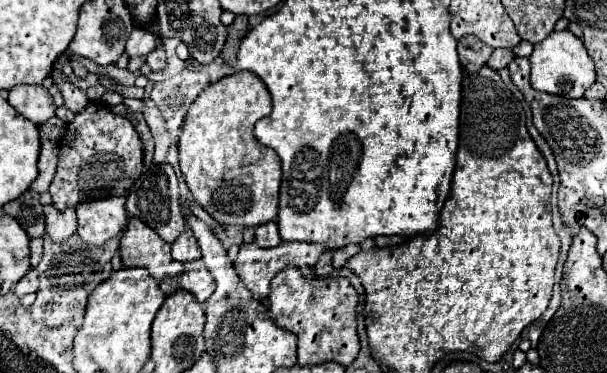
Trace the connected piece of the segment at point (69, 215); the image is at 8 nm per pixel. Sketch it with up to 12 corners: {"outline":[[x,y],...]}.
{"outline":[[46,205],[46,233],[60,243],[76,231],[76,209]]}

